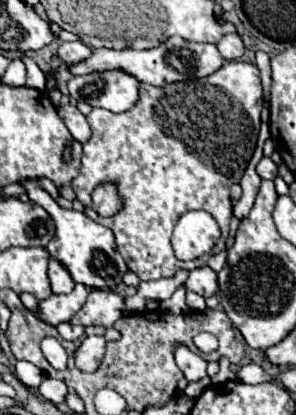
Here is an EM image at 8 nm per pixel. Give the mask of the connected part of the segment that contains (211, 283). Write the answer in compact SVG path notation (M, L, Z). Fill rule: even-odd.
M198 267L188 273L184 287L186 287L186 291L194 291L202 297L210 297L218 291L218 279L210 267Z

